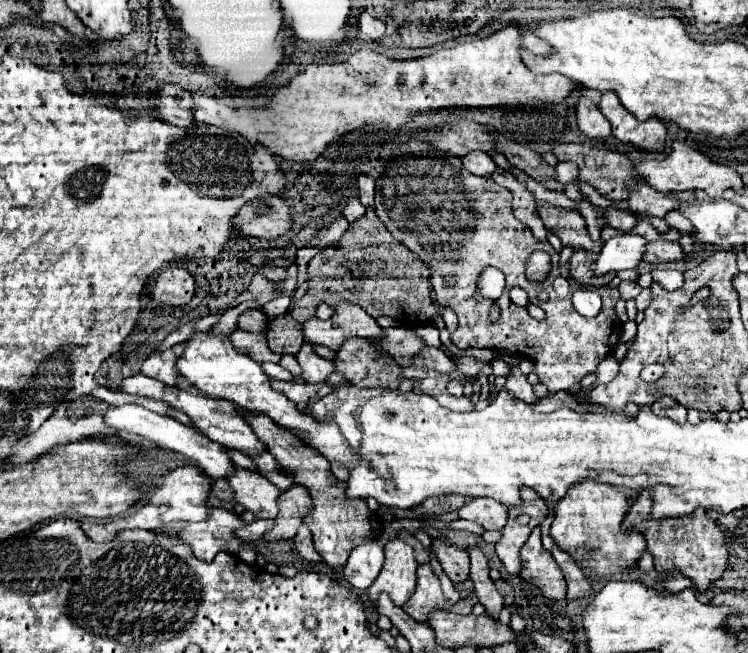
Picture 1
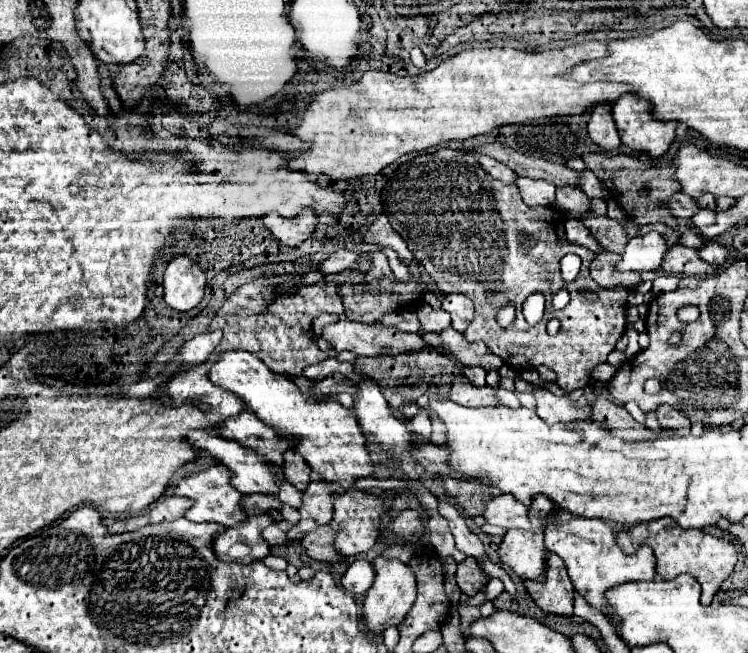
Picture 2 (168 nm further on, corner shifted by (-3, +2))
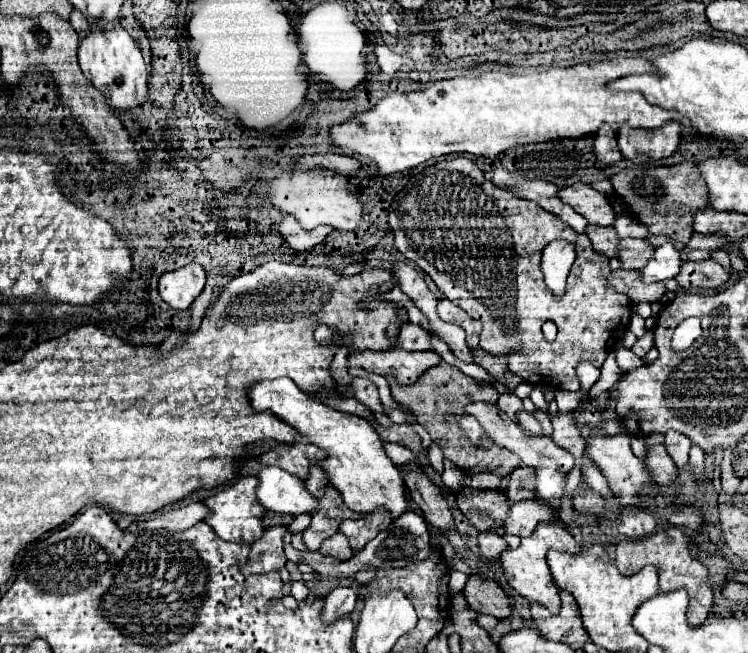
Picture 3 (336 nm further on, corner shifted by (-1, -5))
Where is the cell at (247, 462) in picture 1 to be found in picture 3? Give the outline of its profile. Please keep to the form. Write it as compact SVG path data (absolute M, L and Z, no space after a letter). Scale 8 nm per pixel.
M301 514L295 516L292 523L288 526L288 530L294 533L302 533L305 529L309 527L311 523L311 516L308 514Z

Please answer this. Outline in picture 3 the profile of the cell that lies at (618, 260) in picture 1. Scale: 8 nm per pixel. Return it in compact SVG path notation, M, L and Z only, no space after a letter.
M666 243L662 247L654 249L654 255L646 261L646 265L640 269L642 275L642 283L654 283L654 281L666 281L672 279L674 275L678 275L678 267L680 267L682 259L680 259L680 251Z

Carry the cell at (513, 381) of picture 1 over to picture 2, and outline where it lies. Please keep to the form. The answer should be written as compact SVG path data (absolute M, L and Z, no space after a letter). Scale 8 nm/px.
M538 388L532 392L538 400L536 414L546 422L562 422L562 424L574 424L576 420L590 420L588 412L588 400L584 396L572 400L566 396L556 396L550 390Z

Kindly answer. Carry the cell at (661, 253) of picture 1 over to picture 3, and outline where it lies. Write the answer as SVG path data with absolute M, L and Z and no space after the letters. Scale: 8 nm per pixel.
M714 259L682 261L680 273L674 279L686 291L716 291L730 279L730 273Z

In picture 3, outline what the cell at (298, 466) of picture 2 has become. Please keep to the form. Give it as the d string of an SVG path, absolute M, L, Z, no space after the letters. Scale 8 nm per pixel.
M310 467L308 469L308 477L304 479L304 487L308 489L310 495L314 495L316 499L320 499L324 495L324 485L328 485L328 479L326 475L322 475L320 467Z

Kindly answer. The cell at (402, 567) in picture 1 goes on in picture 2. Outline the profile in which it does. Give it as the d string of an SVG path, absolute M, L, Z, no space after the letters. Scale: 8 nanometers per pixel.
M382 556L374 560L374 570L376 570L376 578L364 598L362 618L366 632L380 636L388 626L400 626L408 616L412 604L416 602L416 578L406 564L398 560L384 560Z

